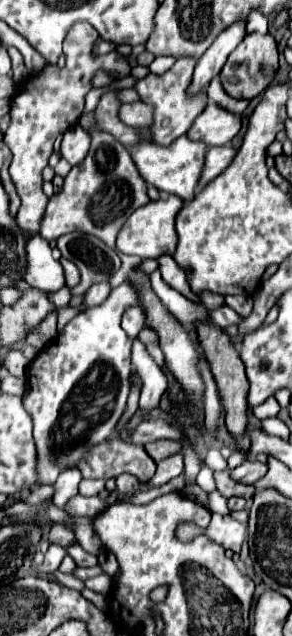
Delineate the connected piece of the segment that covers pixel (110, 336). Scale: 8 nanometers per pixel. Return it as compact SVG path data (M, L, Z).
M130 281L114 287L102 305L90 307L84 313L78 313L72 321L64 325L58 337L38 353L38 357L28 367L28 385L30 391L24 397L24 409L30 413L34 421L34 439L38 447L38 479L42 483L54 483L56 477L66 467L76 467L78 457L96 445L98 441L106 441L112 435L120 415L124 413L126 399L130 393L128 377L131 370L131 349L133 340L120 327L120 319L126 309L136 305L140 299L136 287Z

